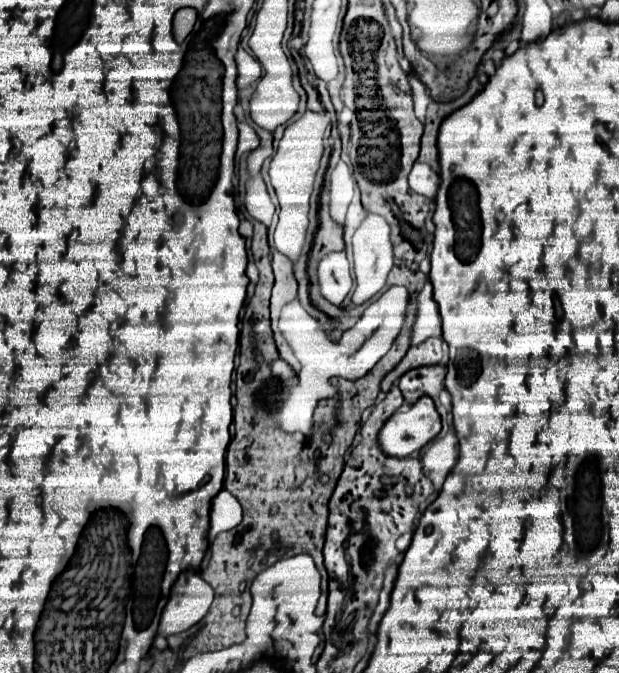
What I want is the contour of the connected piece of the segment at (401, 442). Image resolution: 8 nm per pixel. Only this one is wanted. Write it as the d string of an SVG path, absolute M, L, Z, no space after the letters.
M422 396L408 410L402 406L380 430L380 446L388 456L408 458L434 440L440 432L440 416L434 402Z

